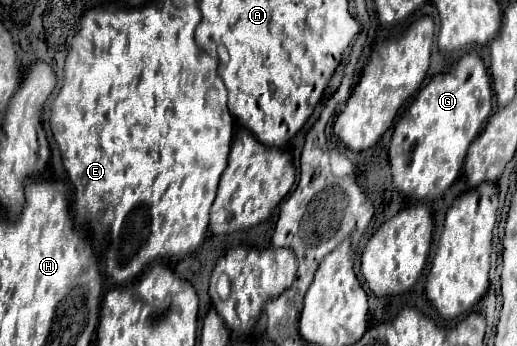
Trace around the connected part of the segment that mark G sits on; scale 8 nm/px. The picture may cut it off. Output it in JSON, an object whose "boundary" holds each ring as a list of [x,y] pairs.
{"boundary":[[[466,53],[458,59],[456,65],[452,65],[450,69],[444,69],[426,87],[422,87],[420,93],[410,103],[410,107],[404,109],[404,113],[398,117],[392,139],[390,139],[390,151],[388,151],[394,187],[410,199],[432,201],[440,197],[458,177],[466,151],[470,143],[476,139],[476,135],[480,133],[490,111],[492,111],[492,87],[490,87],[488,71],[476,53]]]}

